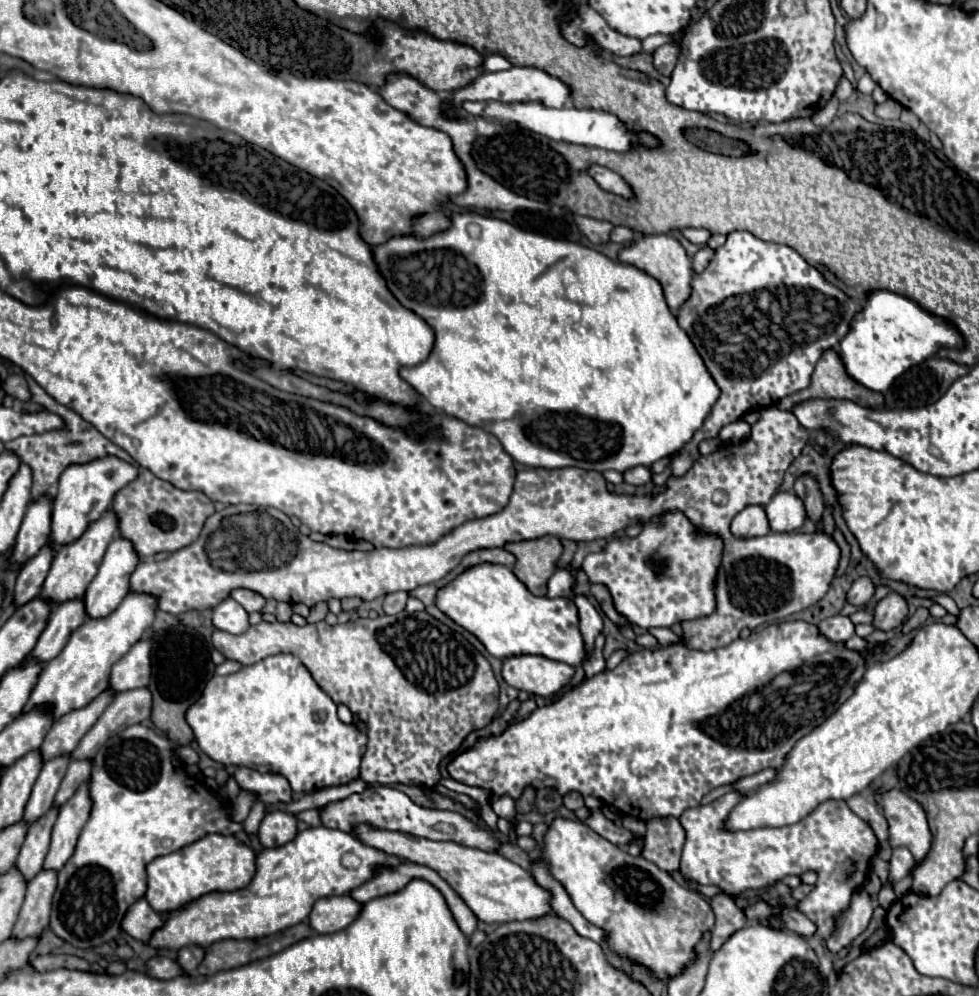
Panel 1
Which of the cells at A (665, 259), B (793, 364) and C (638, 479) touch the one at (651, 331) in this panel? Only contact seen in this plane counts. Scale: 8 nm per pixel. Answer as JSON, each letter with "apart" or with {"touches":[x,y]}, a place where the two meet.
{"A":{"touches":[654,279]},"B":{"touches":[706,369]},"C":{"touches":[634,467]}}

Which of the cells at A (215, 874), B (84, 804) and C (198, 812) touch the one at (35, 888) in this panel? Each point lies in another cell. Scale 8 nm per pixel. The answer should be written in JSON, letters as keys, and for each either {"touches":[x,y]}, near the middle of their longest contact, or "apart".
{"A":"apart","B":{"touches":[51,868]},"C":{"touches":[52,898]}}

